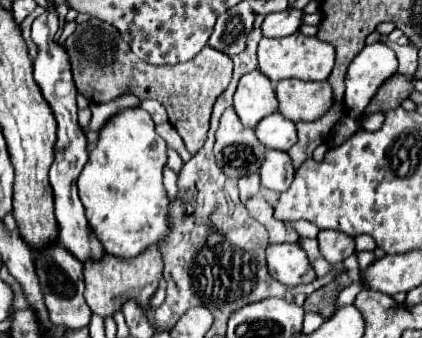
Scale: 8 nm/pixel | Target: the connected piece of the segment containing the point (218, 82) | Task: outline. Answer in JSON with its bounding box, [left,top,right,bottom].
[64,18,232,154]

